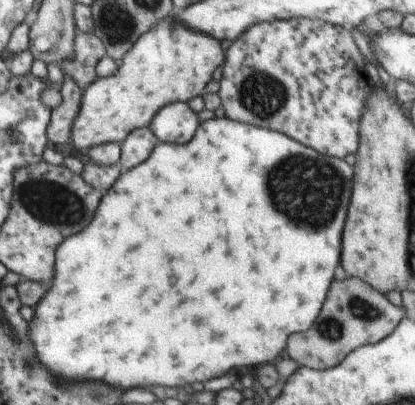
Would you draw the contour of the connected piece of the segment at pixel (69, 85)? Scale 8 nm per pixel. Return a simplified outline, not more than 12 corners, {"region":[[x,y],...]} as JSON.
{"region":[[63,73],[62,104],[49,124],[52,144],[72,142],[82,90]]}

